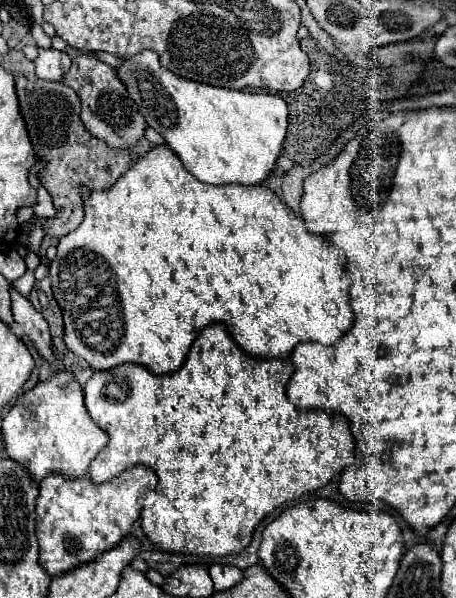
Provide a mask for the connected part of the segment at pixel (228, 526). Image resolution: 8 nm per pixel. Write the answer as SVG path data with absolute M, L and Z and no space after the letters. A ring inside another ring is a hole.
M208 326L202 330L202 334L194 340L188 358L184 366L178 372L172 374L162 374L154 376L148 370L144 370L138 364L122 364L114 370L104 370L104 372L94 372L94 376L84 384L84 404L90 414L90 418L108 434L108 446L92 460L90 464L90 480L94 484L104 484L106 480L122 474L130 466L148 466L150 470L156 472L158 482L152 492L148 492L146 500L142 502L140 510L140 527L144 530L144 536L150 540L154 550L160 552L172 552L172 554L196 554L196 556L208 556L208 558L218 558L218 556L230 556L236 552L242 552L248 548L252 534L256 526L278 506L284 502L292 502L304 494L312 494L318 488L326 486L334 476L338 476L344 468L348 468L354 462L354 438L350 432L350 424L346 418L336 418L332 414L326 414L322 410L296 410L288 404L286 400L286 384L294 374L294 366L290 366L288 360L254 360L248 354L244 354L238 344L232 340L228 334L226 326Z

